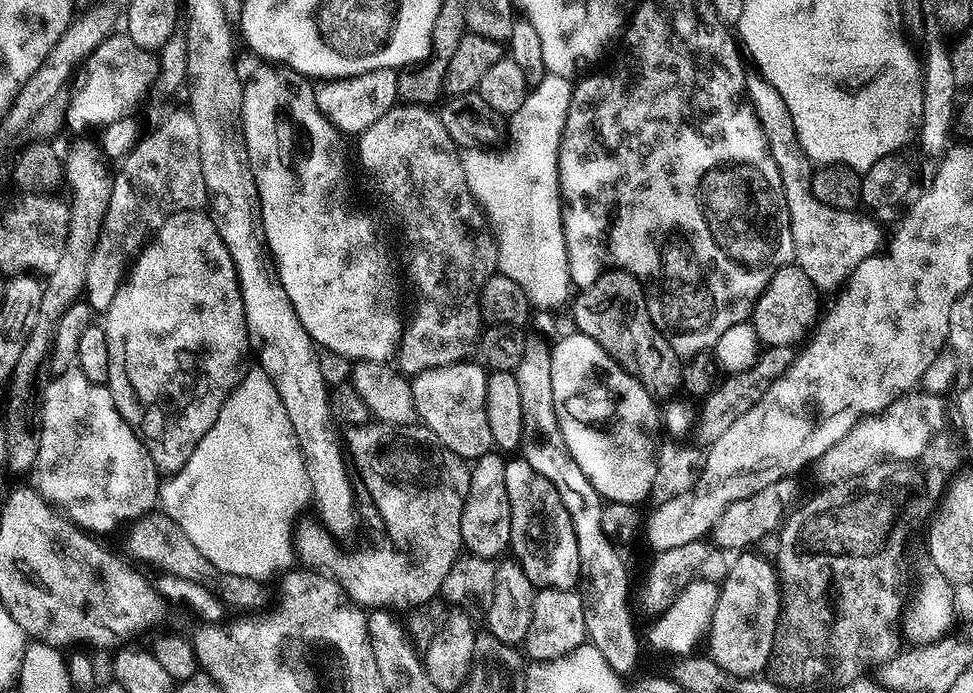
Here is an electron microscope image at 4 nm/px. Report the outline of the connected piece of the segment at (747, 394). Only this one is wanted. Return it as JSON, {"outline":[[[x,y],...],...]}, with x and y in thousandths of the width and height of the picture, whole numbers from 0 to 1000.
{"outline":[[[786,501],[781,514],[781,521],[771,534],[763,537],[754,537],[743,544],[739,560],[735,560],[729,571],[723,573],[724,583],[713,600],[713,625],[715,623],[716,642],[731,644],[734,638],[738,638],[738,632],[742,632],[742,626],[746,626],[746,620],[750,620],[753,609],[758,609],[758,603],[763,603],[763,597],[767,597],[767,592],[771,592],[771,586],[779,586],[783,569],[787,569],[787,563],[791,563],[791,557],[802,544],[807,534],[814,527],[818,518],[819,504],[813,502],[790,502]]]}

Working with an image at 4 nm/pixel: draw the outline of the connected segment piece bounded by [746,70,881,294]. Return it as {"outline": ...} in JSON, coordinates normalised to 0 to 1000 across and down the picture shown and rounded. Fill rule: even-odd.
{"outline":[[[780,102],[767,107],[769,141],[779,165],[780,176],[788,196],[793,225],[801,240],[806,278],[812,303],[812,326],[816,338],[817,382],[823,387],[837,407],[837,413],[847,424],[858,423],[872,408],[876,388],[887,375],[901,368],[904,358],[904,329],[892,312],[883,312],[883,304],[861,303],[849,297],[835,277],[837,240],[832,228],[822,215],[818,203],[815,172],[808,147],[795,124]],[[859,416],[859,417],[858,417]]]}

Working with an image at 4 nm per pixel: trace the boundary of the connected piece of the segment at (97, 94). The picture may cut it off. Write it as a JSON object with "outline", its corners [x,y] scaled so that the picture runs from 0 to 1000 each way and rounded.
{"outline":[[[114,49],[106,58],[98,75],[89,85],[90,107],[86,113],[86,123],[82,127],[82,134],[75,141],[74,150],[68,156],[68,179],[72,186],[82,190],[89,179],[96,179],[100,188],[106,186],[108,180],[118,173],[131,169],[144,150],[144,143],[156,127],[156,120],[160,121],[165,114],[166,97],[159,74],[147,69],[139,63],[131,49]]]}

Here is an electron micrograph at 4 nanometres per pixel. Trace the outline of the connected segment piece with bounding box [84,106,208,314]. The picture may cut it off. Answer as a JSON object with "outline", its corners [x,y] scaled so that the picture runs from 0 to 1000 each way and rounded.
{"outline":[[[185,153],[149,202],[141,208],[139,203],[123,238],[115,257],[113,297],[97,367],[92,367],[92,384],[88,384],[86,427],[99,453],[107,452],[113,442],[140,365],[153,345],[154,332],[163,329],[165,320],[180,306],[209,302],[214,286],[208,257],[208,228],[203,222],[203,180],[192,154]]]}

